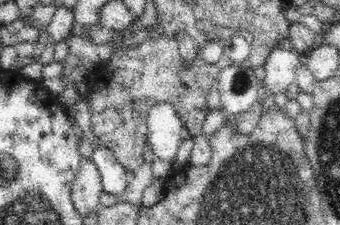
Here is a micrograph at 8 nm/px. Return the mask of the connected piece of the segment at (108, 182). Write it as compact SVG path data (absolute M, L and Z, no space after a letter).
M100 144L99 147L95 148L90 159L98 166L103 190L107 194L118 197L119 194L123 194L127 190L130 174L111 150Z

